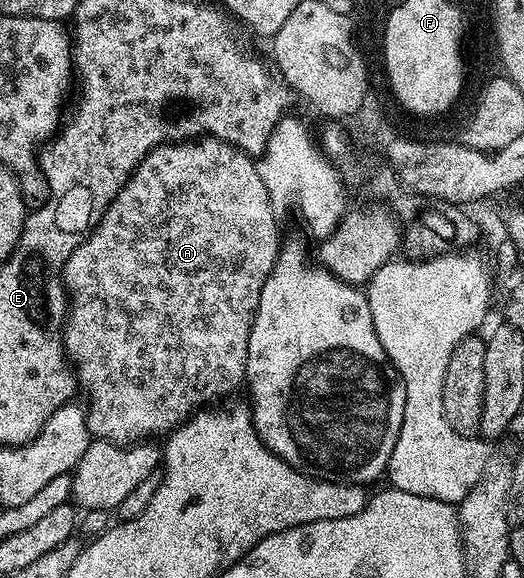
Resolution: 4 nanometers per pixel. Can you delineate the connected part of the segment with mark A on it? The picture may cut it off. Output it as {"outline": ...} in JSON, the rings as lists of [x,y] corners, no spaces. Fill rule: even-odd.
{"outline":[[[201,137],[196,141],[186,141],[184,143],[162,143],[160,147],[153,148],[151,153],[145,155],[145,160],[133,171],[129,179],[121,186],[116,197],[109,202],[105,208],[100,223],[89,232],[89,235],[79,244],[71,253],[71,257],[67,257],[65,262],[65,270],[63,278],[65,281],[65,290],[71,296],[71,306],[68,316],[65,320],[63,328],[63,338],[65,340],[65,354],[71,360],[72,366],[75,368],[75,378],[85,391],[89,394],[89,405],[87,404],[86,424],[89,427],[90,436],[93,439],[106,439],[108,443],[116,443],[118,445],[132,445],[138,441],[149,441],[153,435],[168,436],[170,431],[176,431],[182,423],[191,415],[197,414],[198,411],[208,408],[216,399],[221,399],[224,395],[229,395],[237,386],[246,382],[245,366],[247,365],[247,341],[251,337],[251,325],[255,321],[255,313],[259,305],[259,293],[263,293],[263,285],[267,281],[267,277],[271,273],[271,269],[277,260],[279,250],[279,238],[277,239],[277,223],[279,216],[273,212],[273,207],[269,203],[269,194],[267,193],[267,185],[263,181],[263,177],[259,173],[257,163],[254,156],[246,155],[239,147],[233,147],[230,143],[225,143],[222,139],[214,139],[212,137]]]}

